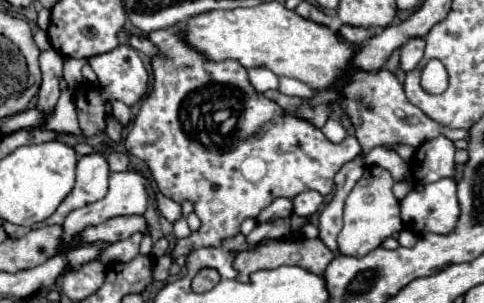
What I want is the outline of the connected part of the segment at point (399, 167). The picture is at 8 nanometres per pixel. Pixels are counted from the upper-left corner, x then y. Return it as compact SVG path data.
M374 148L362 160L366 166L382 166L390 170L394 182L404 180L404 174L408 172L408 162L404 162L394 150L388 150L388 148Z

